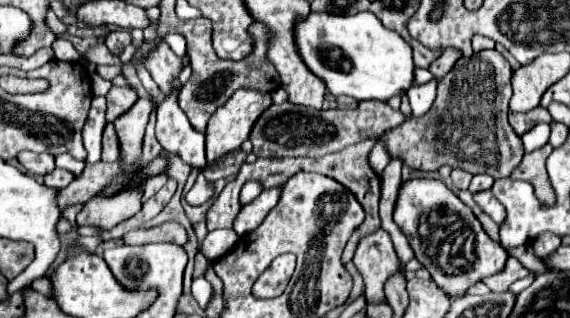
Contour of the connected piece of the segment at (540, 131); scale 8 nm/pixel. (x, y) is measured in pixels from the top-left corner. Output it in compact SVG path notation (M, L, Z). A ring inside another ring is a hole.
M536 124L528 134L522 134L522 144L524 144L524 154L530 154L538 148L542 148L548 142L550 126L548 124Z

